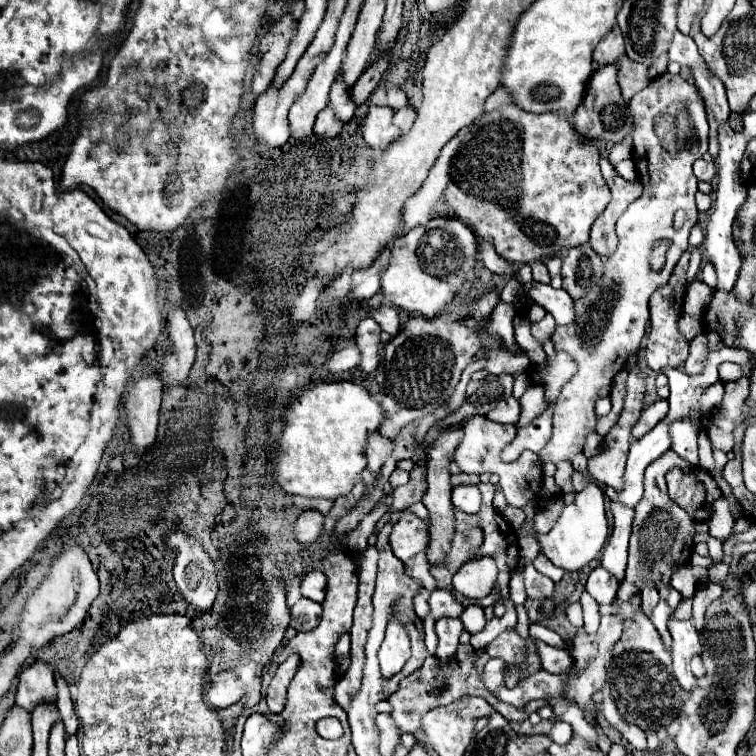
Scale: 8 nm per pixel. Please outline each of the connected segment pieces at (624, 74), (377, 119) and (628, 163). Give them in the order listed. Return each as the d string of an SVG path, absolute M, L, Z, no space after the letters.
M626 55L618 61L618 69L620 69L618 83L622 89L622 97L628 101L632 99L632 95L642 91L642 87L646 87L650 83L646 65L638 65L632 59L628 59Z
M372 105L362 125L364 141L374 149L386 149L390 143L400 139L400 129L392 123L394 111L390 107Z
M626 159L626 161L620 161L616 167L614 167L626 181L636 181L638 179L638 173L636 173L636 163L632 159Z

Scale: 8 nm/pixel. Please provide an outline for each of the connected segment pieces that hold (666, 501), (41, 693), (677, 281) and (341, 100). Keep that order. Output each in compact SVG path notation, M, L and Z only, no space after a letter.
M666 451L662 457L658 457L650 467L646 467L644 473L644 497L640 499L636 507L636 515L632 521L632 535L630 535L630 547L628 547L628 565L626 565L626 579L618 587L618 599L614 601L616 605L630 601L634 595L638 595L644 585L656 585L658 579L666 585L674 573L674 569L686 565L692 557L692 547L694 547L694 521L690 515L678 507L666 491L666 481L664 475L672 467L684 467L692 469L684 459L674 455L674 451Z
M34 661L18 675L16 705L32 713L32 709L42 701L46 703L56 701L54 669L44 661Z
M684 251L680 261L676 263L670 281L656 289L650 297L650 321L652 321L652 331L648 335L648 347L646 347L646 363L650 369L660 371L662 367L670 365L670 367L678 367L680 363L686 361L688 357L688 341L682 335L682 331L678 329L678 319L680 319L680 311L684 305L684 297L686 297L686 271L688 271L688 263L690 263L690 253Z
M338 75L338 79L334 81L334 85L330 89L330 105L344 123L348 123L352 119L356 103L354 103L354 99L350 99L350 91L346 91L346 83L342 83L342 75Z

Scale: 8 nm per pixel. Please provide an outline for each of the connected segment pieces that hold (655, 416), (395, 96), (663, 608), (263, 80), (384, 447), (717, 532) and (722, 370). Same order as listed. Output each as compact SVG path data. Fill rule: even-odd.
M666 401L652 403L648 409L642 411L640 421L632 429L632 437L634 439L640 439L644 433L648 433L652 427L656 427L666 417L666 413L668 413L668 403Z
M400 87L388 89L388 105L390 105L392 109L402 109L402 107L406 107L406 105L408 105L406 93L404 93Z
M660 599L660 601L658 601L658 605L654 607L654 613L652 613L652 623L654 623L654 627L658 629L658 633L662 635L662 641L666 643L666 647L670 649L670 645L672 645L672 637L670 637L668 627L666 627L668 617L670 617L670 605L668 605L664 599Z
M284 15L278 25L274 25L262 39L258 49L258 67L252 83L252 95L262 95L268 85L274 79L274 71L278 69L278 63L286 57L286 47L290 45L290 39L294 37L294 27L298 27L298 21L294 15Z
M378 431L368 437L368 447L366 447L366 459L368 459L368 471L376 477L378 471L382 469L382 463L390 457L392 451L392 441L384 439Z
M722 495L722 499L714 501L714 515L710 515L710 535L724 541L730 537L732 533L732 525L734 525L734 515L730 511L730 501L726 495Z
M722 363L719 367L719 376L722 377L722 381L736 381L742 374L741 366L735 363Z

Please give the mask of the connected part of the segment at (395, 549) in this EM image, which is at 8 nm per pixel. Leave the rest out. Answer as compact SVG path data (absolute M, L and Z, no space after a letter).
M404 513L400 517L400 521L394 525L392 535L390 535L392 553L400 561L408 561L416 553L424 551L424 547L428 543L426 537L428 537L426 523L422 519L418 519L416 515L412 515L412 513Z

